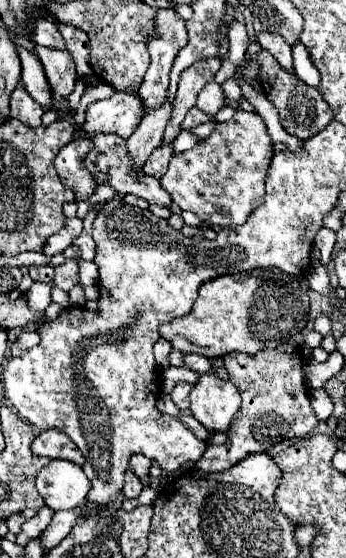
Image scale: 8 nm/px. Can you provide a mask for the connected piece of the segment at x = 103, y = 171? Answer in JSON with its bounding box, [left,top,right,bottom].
[85,134,171,208]

